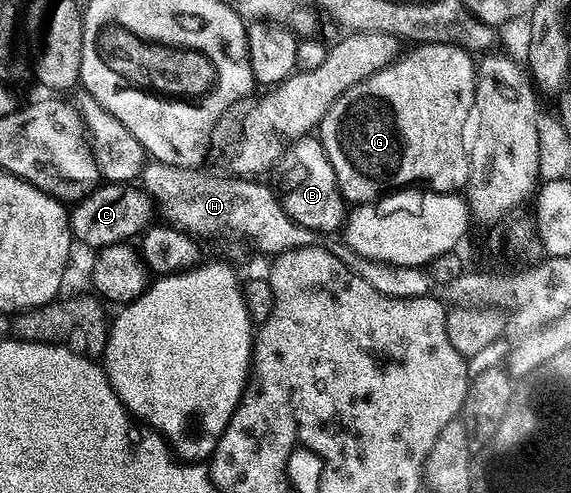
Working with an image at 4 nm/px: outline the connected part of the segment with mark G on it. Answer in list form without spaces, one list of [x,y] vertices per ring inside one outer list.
[[[436,41],[418,43],[407,49],[410,50],[406,54],[403,52],[401,56],[385,65],[383,69],[368,75],[368,79],[356,83],[351,89],[344,91],[344,95],[337,97],[332,103],[332,107],[328,107],[321,125],[316,130],[324,151],[328,155],[328,163],[332,163],[332,171],[336,171],[338,189],[351,206],[369,205],[391,191],[397,191],[403,187],[414,187],[419,183],[428,183],[429,188],[436,193],[458,193],[465,190],[468,183],[468,163],[470,160],[466,154],[462,132],[464,131],[464,119],[468,119],[468,111],[472,107],[472,99],[474,98],[475,58],[465,49],[460,48],[459,45],[449,45]]]

